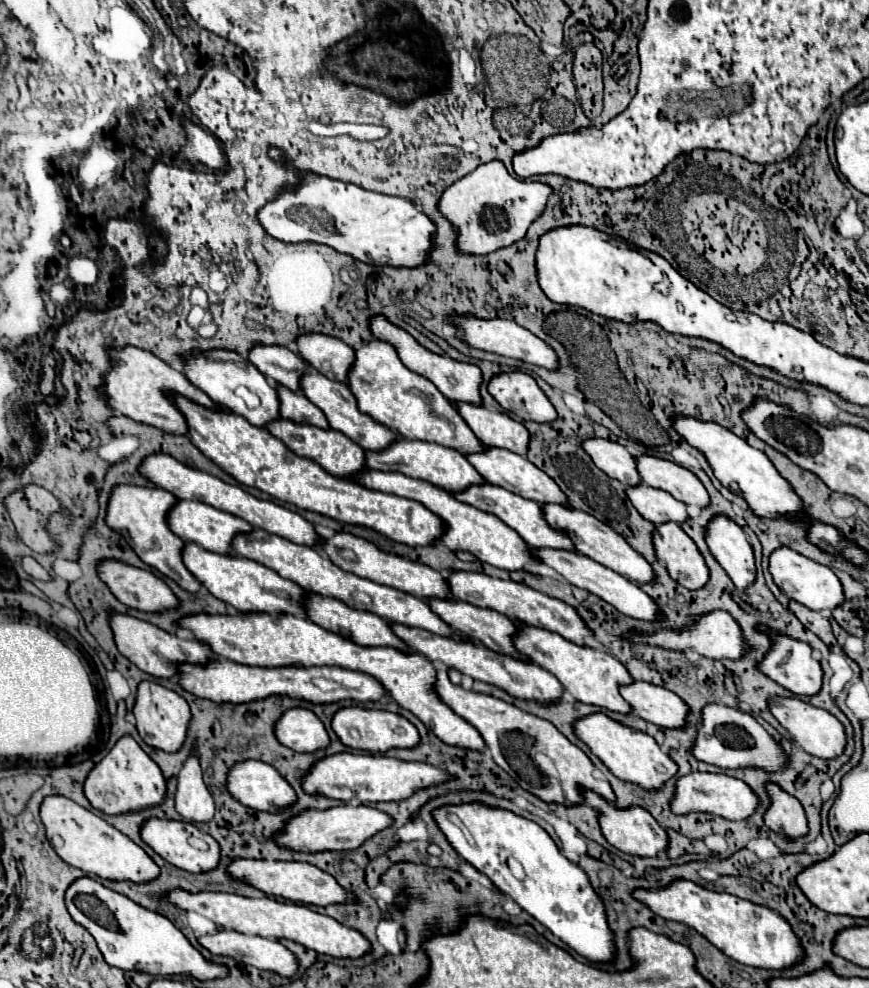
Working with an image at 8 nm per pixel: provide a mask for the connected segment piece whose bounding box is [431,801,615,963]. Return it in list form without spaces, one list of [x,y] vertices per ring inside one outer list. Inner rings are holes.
[[[481,801],[473,803],[459,803],[449,807],[433,809],[433,819],[451,843],[451,847],[469,861],[477,871],[485,873],[495,887],[499,887],[505,895],[509,895],[521,909],[525,909],[531,917],[535,917],[539,923],[543,923],[555,937],[559,937],[563,943],[567,943],[573,951],[587,957],[589,961],[611,961],[615,955],[613,935],[605,919],[603,903],[599,901],[597,893],[591,889],[591,883],[583,869],[569,861],[553,843],[553,839],[547,835],[545,829],[541,829],[535,821],[529,821],[521,815],[515,815],[513,811],[491,807]],[[447,811],[453,811],[463,825],[469,829],[469,833],[475,839],[475,847],[471,847],[463,831],[453,825],[447,819]],[[513,855],[525,869],[525,881],[517,881],[509,869],[507,869],[507,857]]]

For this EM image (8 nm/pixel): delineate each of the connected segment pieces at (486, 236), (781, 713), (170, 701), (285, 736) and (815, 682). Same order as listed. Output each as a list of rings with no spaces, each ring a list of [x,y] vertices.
[[[489,161],[447,187],[439,197],[437,209],[453,225],[459,253],[487,255],[525,237],[527,227],[543,211],[549,195],[551,187],[535,181],[519,181],[507,173],[501,161]]]
[[[771,697],[769,699],[769,709],[773,717],[791,733],[795,743],[807,751],[809,755],[823,757],[823,759],[833,759],[843,753],[845,747],[845,731],[843,725],[825,709],[819,709],[811,703],[805,703],[797,697]]]
[[[141,681],[137,687],[137,695],[135,695],[135,707],[133,707],[133,715],[137,719],[137,731],[141,735],[141,739],[151,745],[151,747],[159,747],[163,751],[177,751],[181,747],[181,743],[185,741],[185,733],[187,733],[187,723],[189,723],[189,705],[187,701],[177,695],[171,689],[165,689],[163,685],[155,683],[155,681]]]
[[[291,707],[275,721],[275,737],[281,745],[311,753],[329,745],[329,735],[323,723],[307,707]]]
[[[759,623],[755,627],[759,633],[767,635],[771,639],[771,647],[769,647],[769,653],[757,663],[757,669],[761,673],[765,673],[767,677],[771,677],[775,683],[779,683],[781,687],[789,689],[791,693],[795,695],[815,695],[819,689],[821,689],[821,677],[823,677],[823,671],[821,671],[821,665],[817,659],[813,659],[813,653],[811,653],[811,647],[803,641],[797,641],[785,633],[779,633],[779,631],[773,631],[771,627]]]

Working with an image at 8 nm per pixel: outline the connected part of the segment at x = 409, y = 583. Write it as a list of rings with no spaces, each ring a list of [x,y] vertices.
[[[335,533],[333,537],[329,539],[321,539],[317,543],[317,547],[335,563],[339,565],[341,569],[345,571],[351,571],[359,577],[365,577],[365,579],[371,579],[371,581],[377,581],[377,583],[383,583],[383,585],[389,585],[389,587],[395,587],[395,589],[401,589],[405,593],[411,593],[415,597],[421,597],[421,599],[427,599],[427,597],[449,597],[449,589],[447,589],[447,583],[443,579],[443,575],[439,575],[435,569],[423,565],[423,563],[417,563],[417,561],[411,561],[407,557],[401,557],[401,555],[393,555],[393,553],[385,553],[381,551],[375,543],[363,539],[363,537],[357,537],[357,535],[351,535],[351,533]]]

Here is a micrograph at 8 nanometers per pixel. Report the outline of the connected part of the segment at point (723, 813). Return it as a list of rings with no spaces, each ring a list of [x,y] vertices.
[[[689,773],[677,779],[675,783],[675,795],[669,803],[671,813],[675,815],[687,815],[687,813],[711,813],[711,815],[719,815],[725,819],[733,819],[733,821],[741,821],[747,819],[755,807],[757,807],[759,799],[757,795],[739,779],[729,777],[729,775],[719,775],[719,773]]]

